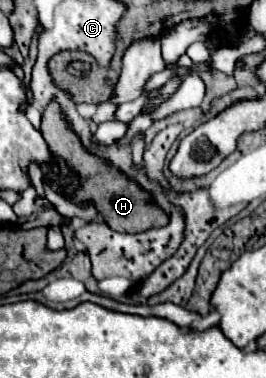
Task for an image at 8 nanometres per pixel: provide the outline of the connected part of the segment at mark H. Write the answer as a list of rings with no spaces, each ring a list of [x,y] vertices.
[[[57,103],[47,105],[47,109],[43,113],[43,121],[41,121],[41,135],[45,137],[45,143],[49,145],[49,151],[53,153],[53,161],[63,159],[69,165],[69,169],[77,169],[77,175],[81,177],[81,189],[77,189],[77,193],[73,193],[73,197],[65,197],[67,201],[75,203],[77,207],[95,205],[99,221],[105,221],[113,231],[141,233],[151,227],[161,227],[167,223],[167,215],[163,211],[159,211],[155,205],[147,203],[145,191],[141,191],[133,181],[123,177],[119,171],[115,171],[113,167],[103,163],[101,159],[89,155],[81,147],[77,135],[63,121]]]

